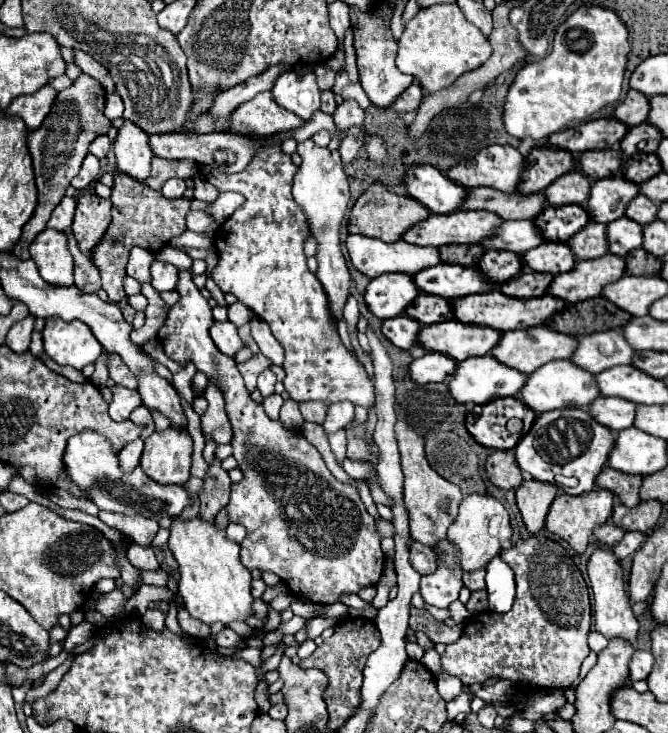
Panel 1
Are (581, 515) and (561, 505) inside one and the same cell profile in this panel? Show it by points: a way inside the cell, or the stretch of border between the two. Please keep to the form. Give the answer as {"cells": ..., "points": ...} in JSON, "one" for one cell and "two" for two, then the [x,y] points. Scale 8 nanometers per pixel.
{"cells":"one","points":[[571,508]]}

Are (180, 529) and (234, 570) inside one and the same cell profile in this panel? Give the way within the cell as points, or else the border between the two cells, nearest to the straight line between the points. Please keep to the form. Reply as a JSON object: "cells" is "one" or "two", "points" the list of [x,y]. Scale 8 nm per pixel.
{"cells":"one","points":[[199,557],[232,566]]}

